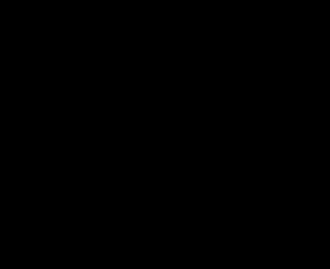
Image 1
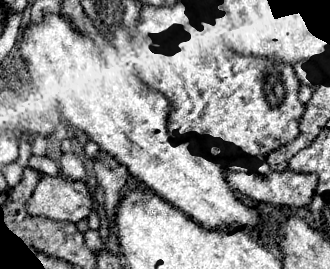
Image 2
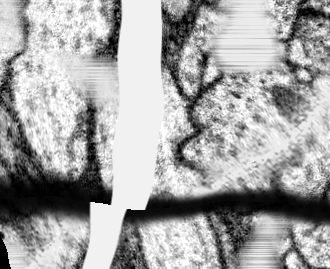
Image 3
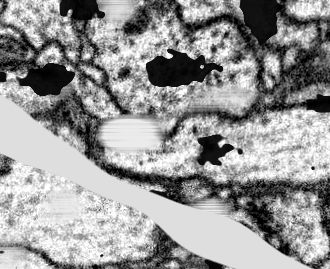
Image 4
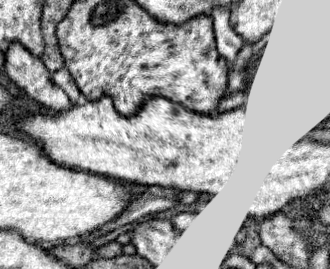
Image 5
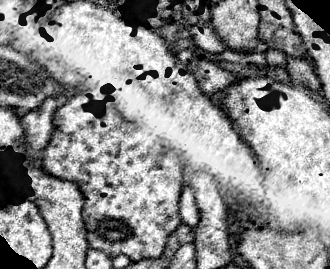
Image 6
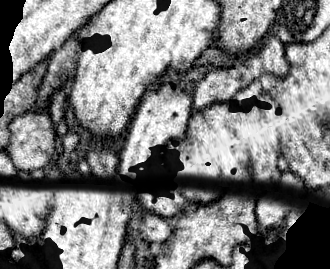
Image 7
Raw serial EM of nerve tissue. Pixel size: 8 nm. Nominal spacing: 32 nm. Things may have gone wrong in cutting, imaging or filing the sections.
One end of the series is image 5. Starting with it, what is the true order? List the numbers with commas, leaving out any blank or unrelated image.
5, 2, 6, 3, 4, 7

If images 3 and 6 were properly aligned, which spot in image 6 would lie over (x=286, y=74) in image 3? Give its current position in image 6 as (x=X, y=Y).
(x=132, y=251)

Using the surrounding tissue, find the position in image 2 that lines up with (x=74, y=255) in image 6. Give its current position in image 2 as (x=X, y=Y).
(x=297, y=47)

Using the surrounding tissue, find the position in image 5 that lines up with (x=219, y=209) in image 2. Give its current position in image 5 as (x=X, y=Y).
(x=61, y=140)

